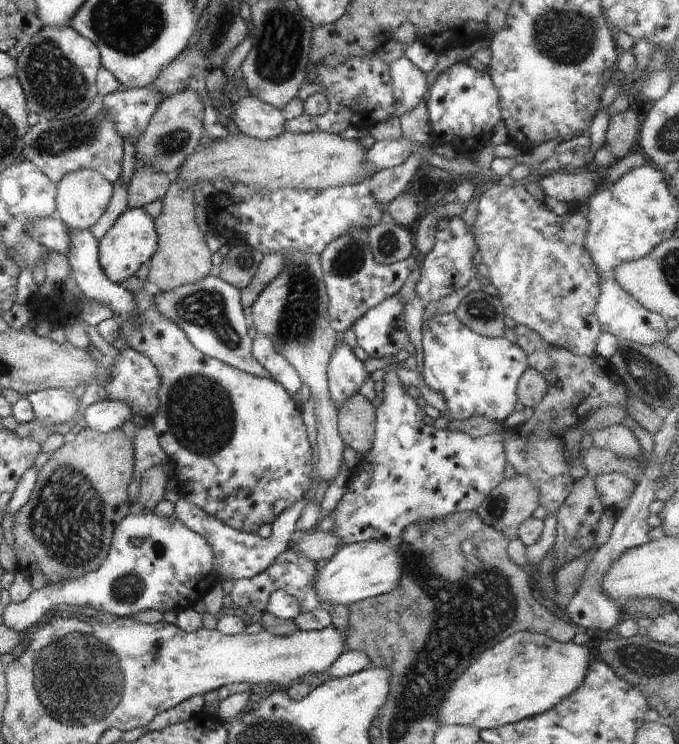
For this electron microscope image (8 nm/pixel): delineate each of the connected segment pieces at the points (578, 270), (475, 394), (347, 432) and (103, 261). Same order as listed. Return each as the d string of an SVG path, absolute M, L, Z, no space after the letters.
M494 185L478 200L478 215L472 232L482 254L480 260L488 268L488 280L498 290L497 297L502 302L505 316L537 332L548 344L575 355L592 355L602 332L600 322L594 316L600 296L600 274L584 248L584 236L588 232L585 216L577 217L576 209L557 215L548 210L543 201L536 200L524 185Z
M445 313L439 314L436 316L432 316L432 318L427 318L428 320L424 320L424 324L422 324L422 350L424 350L424 370L422 370L421 376L424 378L424 382L434 390L434 392L438 392L438 394L442 394L444 396L444 402L446 402L446 413L445 415L449 420L466 420L467 418L473 416L486 416L488 420L494 422L503 422L512 414L514 411L514 406L517 400L516 391L518 386L518 381L522 378L522 375L526 370L528 370L529 364L527 363L526 353L516 344L508 341L505 337L500 338L492 338L485 337L481 334L476 334L472 332L465 324L461 323L458 320L456 313Z
M360 393L350 396L338 412L338 432L346 447L368 454L374 442L376 408Z
M144 207L129 208L116 219L116 222L108 228L108 232L98 240L98 262L108 280L121 283L136 274L142 264L154 256L157 248L158 235L152 216L144 210Z

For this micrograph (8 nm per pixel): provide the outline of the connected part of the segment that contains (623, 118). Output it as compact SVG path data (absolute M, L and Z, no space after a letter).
M626 109L612 115L605 134L606 148L620 160L634 148L641 129L639 116L634 110Z

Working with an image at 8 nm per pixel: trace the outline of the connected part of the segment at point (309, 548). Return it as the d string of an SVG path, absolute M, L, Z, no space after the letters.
M316 530L302 536L298 542L294 542L291 548L298 554L302 554L304 558L318 563L320 560L330 560L342 548L342 544L334 530L331 532Z

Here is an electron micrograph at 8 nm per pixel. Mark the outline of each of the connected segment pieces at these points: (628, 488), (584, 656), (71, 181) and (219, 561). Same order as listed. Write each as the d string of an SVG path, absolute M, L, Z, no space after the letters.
M611 472L594 478L596 492L604 507L618 507L625 504L637 485L637 480L620 472Z
M515 632L480 654L444 694L439 726L500 728L554 708L584 682L590 650L573 641L561 643L536 632Z
M84 168L71 172L57 185L56 216L60 217L72 230L89 230L104 214L112 192L113 184L98 170Z
M181 498L175 503L174 515L188 528L204 536L212 550L216 552L216 566L214 575L217 575L221 582L234 579L249 579L266 570L279 554L290 548L290 540L295 532L296 522L306 506L307 500L300 498L298 502L290 505L278 518L272 523L272 534L267 538L262 538L256 533L247 533L234 530L231 526L216 519L216 516L210 516L204 512L200 506L186 502Z

